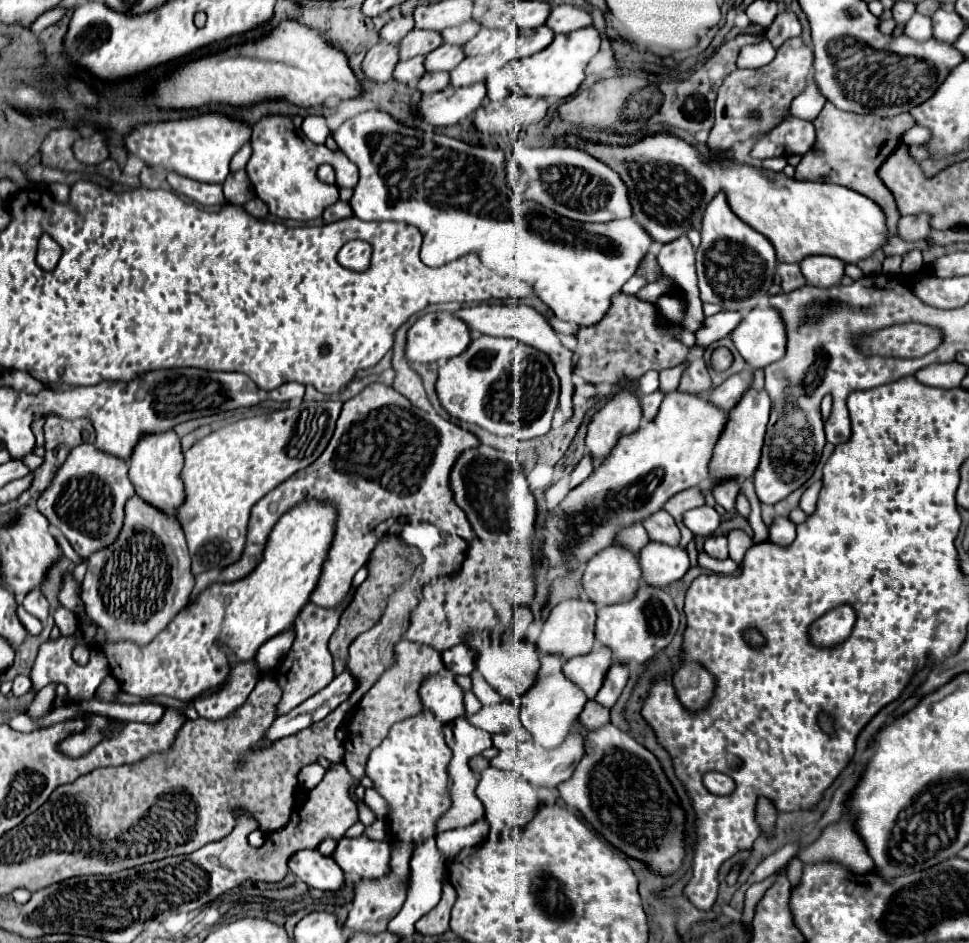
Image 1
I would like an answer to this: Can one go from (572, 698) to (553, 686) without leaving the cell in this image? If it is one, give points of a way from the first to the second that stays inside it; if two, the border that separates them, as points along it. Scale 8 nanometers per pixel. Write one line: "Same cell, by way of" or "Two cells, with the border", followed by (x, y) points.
Same cell, by way of (564, 689)

